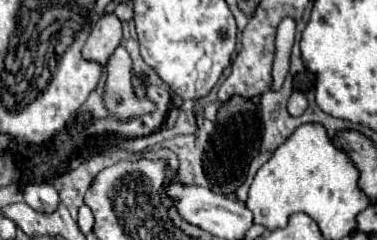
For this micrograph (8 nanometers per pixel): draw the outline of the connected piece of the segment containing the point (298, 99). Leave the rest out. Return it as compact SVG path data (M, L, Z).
M295 91L295 93L289 97L287 109L289 109L289 115L293 115L293 117L303 115L303 111L307 109L307 99L305 99L305 95L299 93L299 91Z

